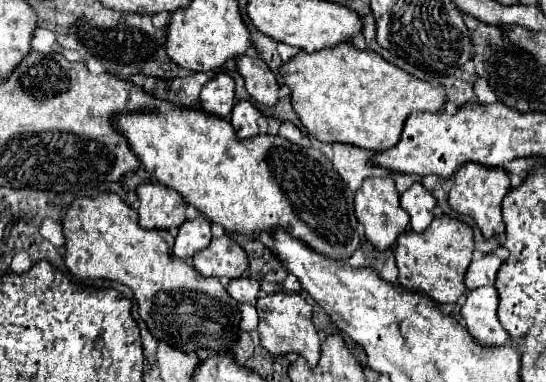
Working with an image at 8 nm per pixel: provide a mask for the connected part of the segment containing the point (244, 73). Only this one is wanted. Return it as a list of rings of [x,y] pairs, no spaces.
[[[242,56],[236,60],[238,64],[238,72],[246,82],[246,90],[248,94],[264,104],[264,106],[274,106],[278,102],[278,82],[274,78],[274,74],[270,72],[270,68],[266,66],[266,62],[262,58],[250,58],[250,56]]]

